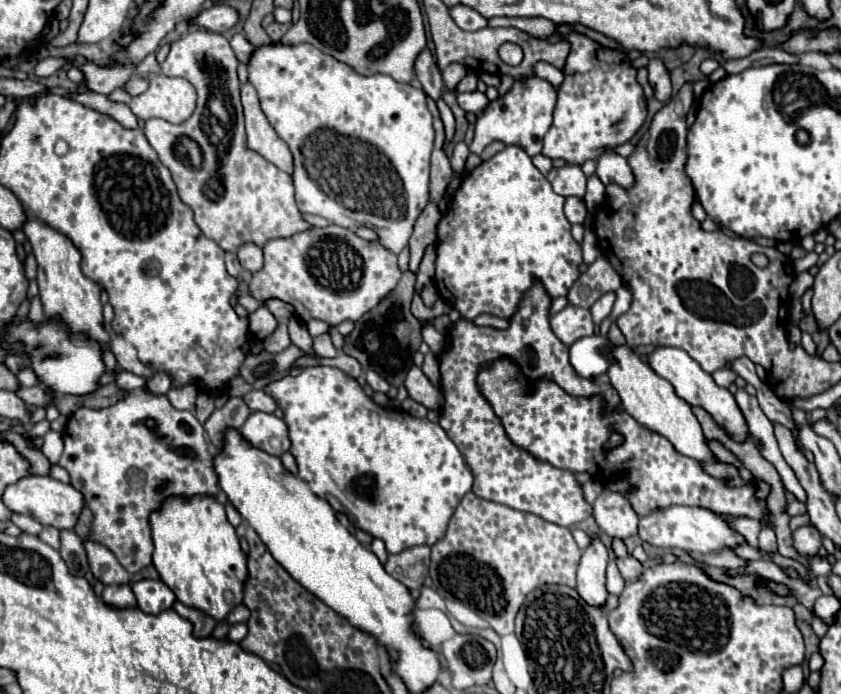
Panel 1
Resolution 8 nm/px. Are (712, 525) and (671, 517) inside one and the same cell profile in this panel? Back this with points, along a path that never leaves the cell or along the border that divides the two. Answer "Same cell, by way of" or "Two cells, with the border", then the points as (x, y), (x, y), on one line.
Same cell, by way of (692, 520)

